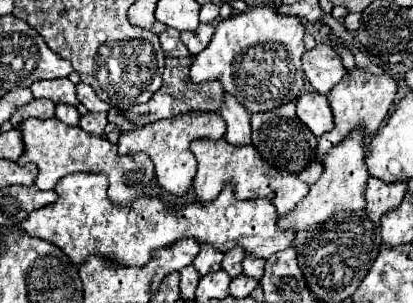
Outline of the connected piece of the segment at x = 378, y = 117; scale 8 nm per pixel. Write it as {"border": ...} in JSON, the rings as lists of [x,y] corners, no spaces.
{"border":[[[363,69],[347,73],[347,77],[329,93],[329,105],[333,109],[335,127],[319,137],[319,147],[317,147],[319,163],[323,163],[329,149],[339,145],[347,137],[347,133],[353,133],[355,129],[361,129],[363,137],[371,137],[373,133],[377,133],[381,123],[385,121],[385,117],[389,113],[389,107],[393,105],[395,93],[397,93],[397,83],[389,73],[373,75],[373,73],[363,71]]]}

